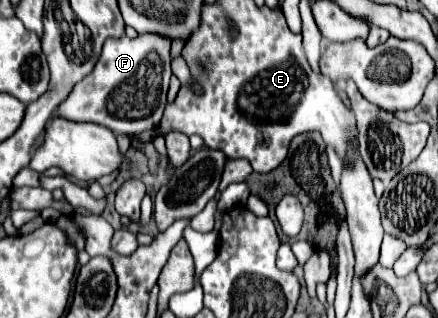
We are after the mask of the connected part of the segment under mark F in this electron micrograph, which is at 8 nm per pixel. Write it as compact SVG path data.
M124 35L120 39L108 39L94 71L76 83L72 95L60 103L52 117L60 115L72 121L92 121L126 135L154 131L164 115L172 77L170 45L172 39L164 39L164 35L138 35L136 39Z

